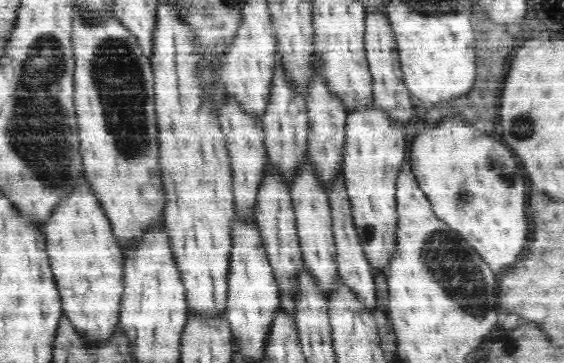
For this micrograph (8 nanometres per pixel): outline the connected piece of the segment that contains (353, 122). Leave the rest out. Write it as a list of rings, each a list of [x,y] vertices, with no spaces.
[[[374,102],[362,110],[350,112],[346,121],[344,158],[341,172],[350,199],[354,224],[356,224],[358,238],[362,243],[362,249],[364,249],[364,254],[371,268],[376,271],[385,271],[384,268],[387,268],[388,263],[391,263],[391,260],[394,259],[395,244],[397,243],[396,183],[402,162],[406,158],[404,128],[388,118],[388,115],[378,109]]]

